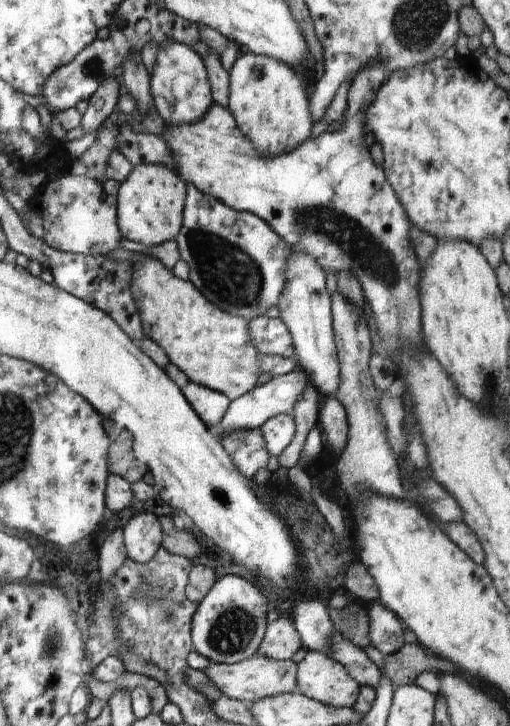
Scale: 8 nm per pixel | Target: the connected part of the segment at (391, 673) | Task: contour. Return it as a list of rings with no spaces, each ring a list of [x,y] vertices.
[[[404,644],[398,652],[384,658],[384,672],[392,681],[392,688],[415,684],[422,672],[446,672],[448,660],[430,656],[419,644]]]

